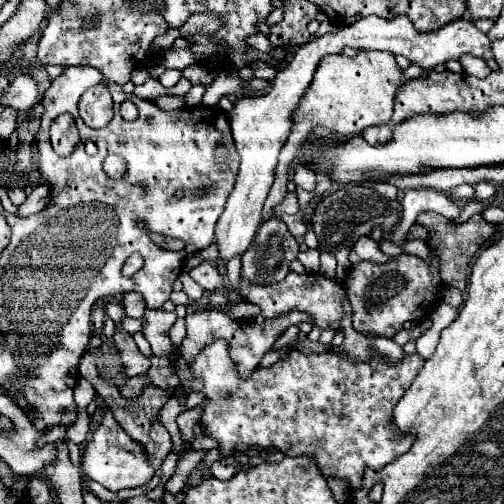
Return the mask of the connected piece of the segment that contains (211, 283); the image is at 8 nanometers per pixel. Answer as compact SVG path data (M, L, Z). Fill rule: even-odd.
M203 261L203 263L197 265L197 267L193 267L193 269L189 271L189 275L191 275L191 279L193 279L195 283L199 283L205 291L215 291L215 289L219 289L221 283L223 283L219 271L217 271L211 263L207 263L207 261Z

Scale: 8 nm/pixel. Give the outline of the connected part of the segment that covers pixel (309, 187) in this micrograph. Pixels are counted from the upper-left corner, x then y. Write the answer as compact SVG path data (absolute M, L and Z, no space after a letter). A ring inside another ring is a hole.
M297 169L295 177L293 177L295 185L305 189L305 191L315 191L315 175L311 171L305 171L305 169Z

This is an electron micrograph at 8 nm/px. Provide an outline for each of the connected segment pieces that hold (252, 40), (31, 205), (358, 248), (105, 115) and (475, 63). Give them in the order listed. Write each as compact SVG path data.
M255 33L253 37L247 37L245 41L249 41L249 47L253 47L257 51L263 51L263 53L271 53L275 49L275 47L271 47L269 39L263 33Z
M39 183L33 187L33 191L27 195L27 201L19 207L17 215L27 217L33 215L35 211L45 209L51 203L51 185L49 183Z
M361 237L355 247L351 249L351 255L349 255L351 263L359 263L359 261L369 261L369 263L385 263L385 261L391 261L391 257L387 257L385 253L381 253L379 245L371 239L371 237Z
M101 84L84 92L78 109L85 125L93 129L105 127L113 117L113 101L107 87Z
M465 55L465 57L461 57L459 61L461 61L463 71L465 71L467 75L473 75L473 77L487 77L487 75L491 73L489 65L487 65L483 59L477 59L477 57L473 57L473 55Z

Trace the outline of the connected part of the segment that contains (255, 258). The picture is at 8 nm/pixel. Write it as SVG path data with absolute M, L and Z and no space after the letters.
M271 217L263 221L251 247L241 257L241 263L243 263L241 279L253 285L271 285L271 283L283 281L289 273L289 263L297 257L297 253L299 253L299 245L295 237L287 231L287 225L279 217Z

